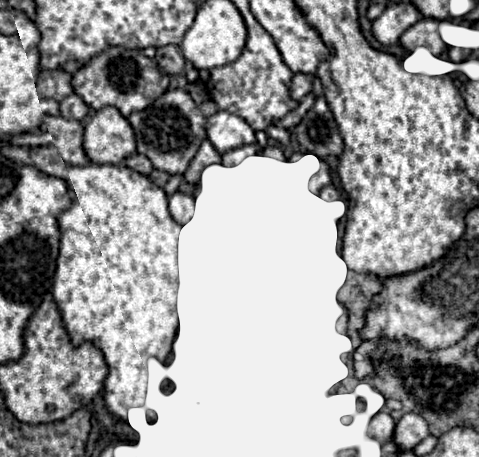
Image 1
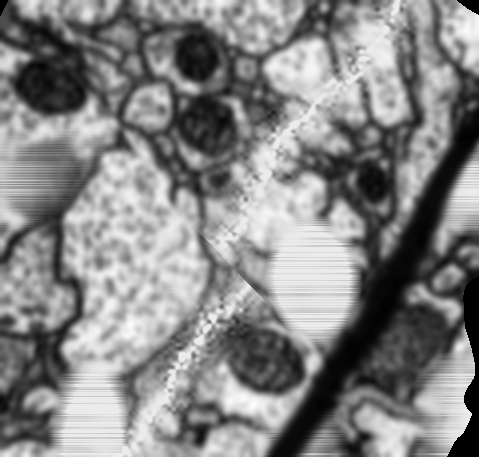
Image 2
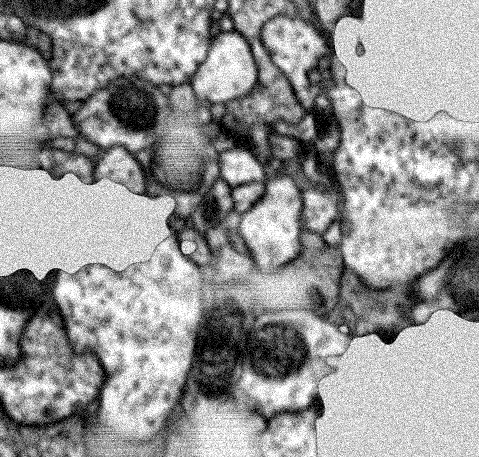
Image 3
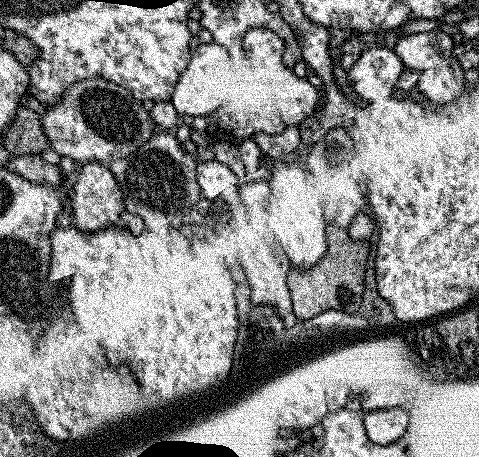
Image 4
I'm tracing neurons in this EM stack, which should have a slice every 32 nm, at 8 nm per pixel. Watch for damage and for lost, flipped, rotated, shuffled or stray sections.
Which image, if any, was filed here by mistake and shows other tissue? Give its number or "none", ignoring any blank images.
none

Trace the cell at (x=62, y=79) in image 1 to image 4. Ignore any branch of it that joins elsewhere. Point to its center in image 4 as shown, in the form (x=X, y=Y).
(x=25, y=136)

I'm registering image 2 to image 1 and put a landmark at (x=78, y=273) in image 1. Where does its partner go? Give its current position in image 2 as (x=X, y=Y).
(x=92, y=211)

